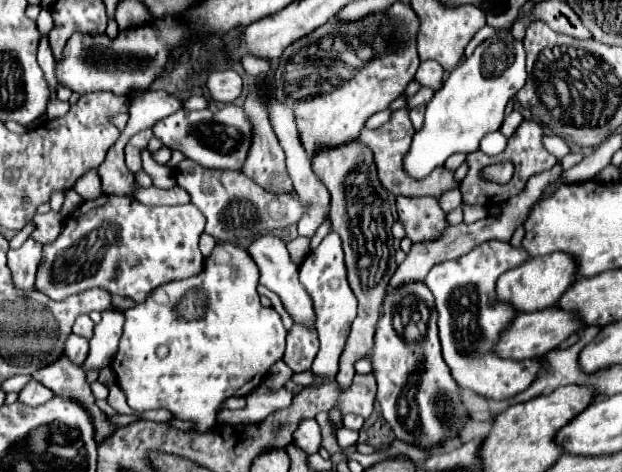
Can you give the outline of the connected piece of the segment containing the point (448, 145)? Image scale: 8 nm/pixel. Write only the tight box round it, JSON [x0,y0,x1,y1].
[403,32,527,180]

